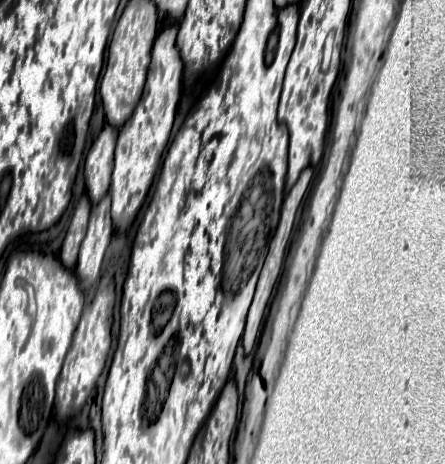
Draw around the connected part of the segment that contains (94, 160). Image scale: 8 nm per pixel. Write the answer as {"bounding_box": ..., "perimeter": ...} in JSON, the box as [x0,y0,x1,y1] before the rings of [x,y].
{"bounding_box":[84,125,118,205],"perimeter":[[[104,125],[100,135],[94,139],[94,143],[86,155],[86,163],[84,163],[86,191],[88,191],[88,197],[94,205],[100,201],[100,197],[110,187],[116,135],[118,135],[118,131],[114,127]]]}

